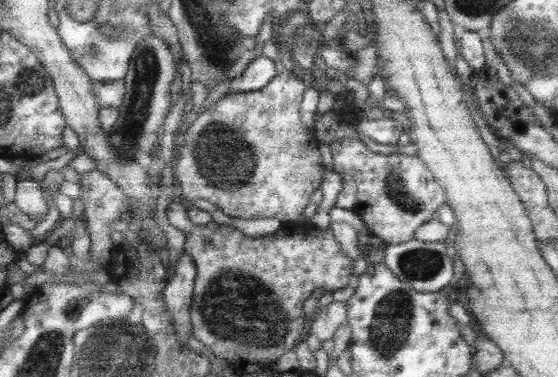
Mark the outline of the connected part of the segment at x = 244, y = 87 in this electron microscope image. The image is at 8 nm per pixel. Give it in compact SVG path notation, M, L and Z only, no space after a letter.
M257 55L244 67L240 75L227 83L227 93L248 93L258 91L276 75L274 63L263 55Z

